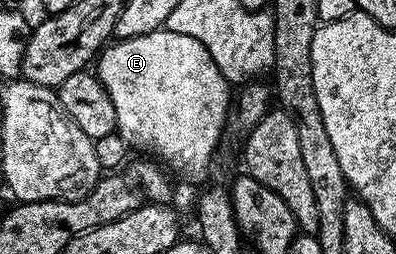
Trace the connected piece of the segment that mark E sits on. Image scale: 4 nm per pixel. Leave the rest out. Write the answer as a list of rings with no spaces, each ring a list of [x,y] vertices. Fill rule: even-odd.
[[[160,29],[153,33],[145,33],[145,37],[121,39],[104,46],[97,56],[98,63],[97,74],[101,85],[105,85],[110,99],[113,100],[113,109],[117,109],[117,134],[127,142],[128,148],[135,150],[136,147],[139,151],[148,151],[151,154],[148,156],[154,157],[160,164],[170,168],[172,172],[175,170],[187,183],[206,184],[208,182],[207,170],[210,169],[211,162],[215,159],[215,150],[218,149],[219,142],[223,139],[223,130],[229,127],[229,116],[233,111],[232,84],[227,76],[223,74],[220,67],[213,61],[213,57],[209,57],[209,49],[205,49],[205,45],[201,45],[201,41],[193,41],[193,37],[185,37],[185,33],[173,33],[166,29]]]

